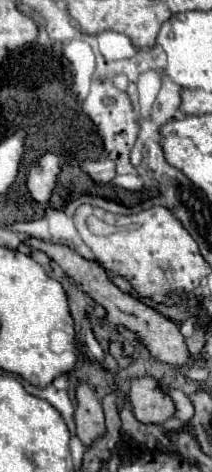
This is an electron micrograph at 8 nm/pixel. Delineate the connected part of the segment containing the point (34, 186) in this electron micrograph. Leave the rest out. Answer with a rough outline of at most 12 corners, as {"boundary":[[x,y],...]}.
{"boundary":[[45,153],[29,167],[27,189],[47,203],[61,171],[61,159]]}

